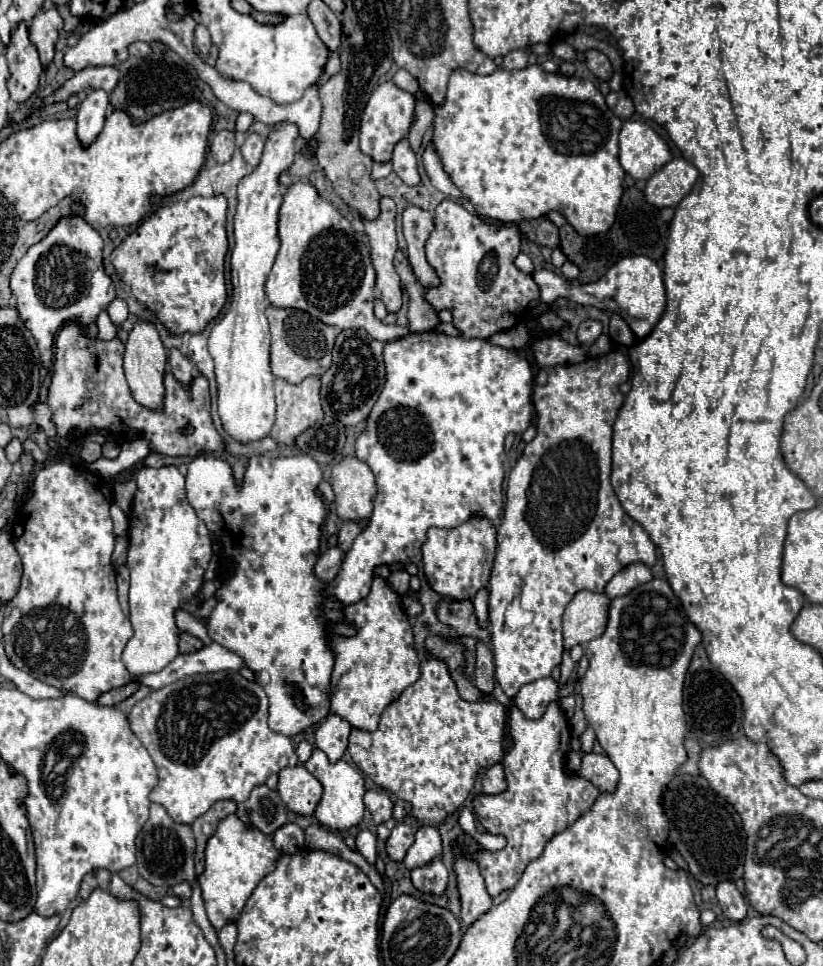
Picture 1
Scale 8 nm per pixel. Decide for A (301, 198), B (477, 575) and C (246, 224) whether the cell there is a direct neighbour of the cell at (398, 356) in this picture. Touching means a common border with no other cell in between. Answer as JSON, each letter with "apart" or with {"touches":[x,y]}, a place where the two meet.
{"A":{"touches":[396,338]},"B":{"touches":[454,526]},"C":"apart"}

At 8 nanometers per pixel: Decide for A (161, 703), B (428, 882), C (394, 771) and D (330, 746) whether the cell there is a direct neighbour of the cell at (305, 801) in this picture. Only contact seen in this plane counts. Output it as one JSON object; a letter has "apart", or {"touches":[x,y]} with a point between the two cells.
{"A":{"touches":[287,766]},"B":"apart","C":"apart","D":"apart"}

